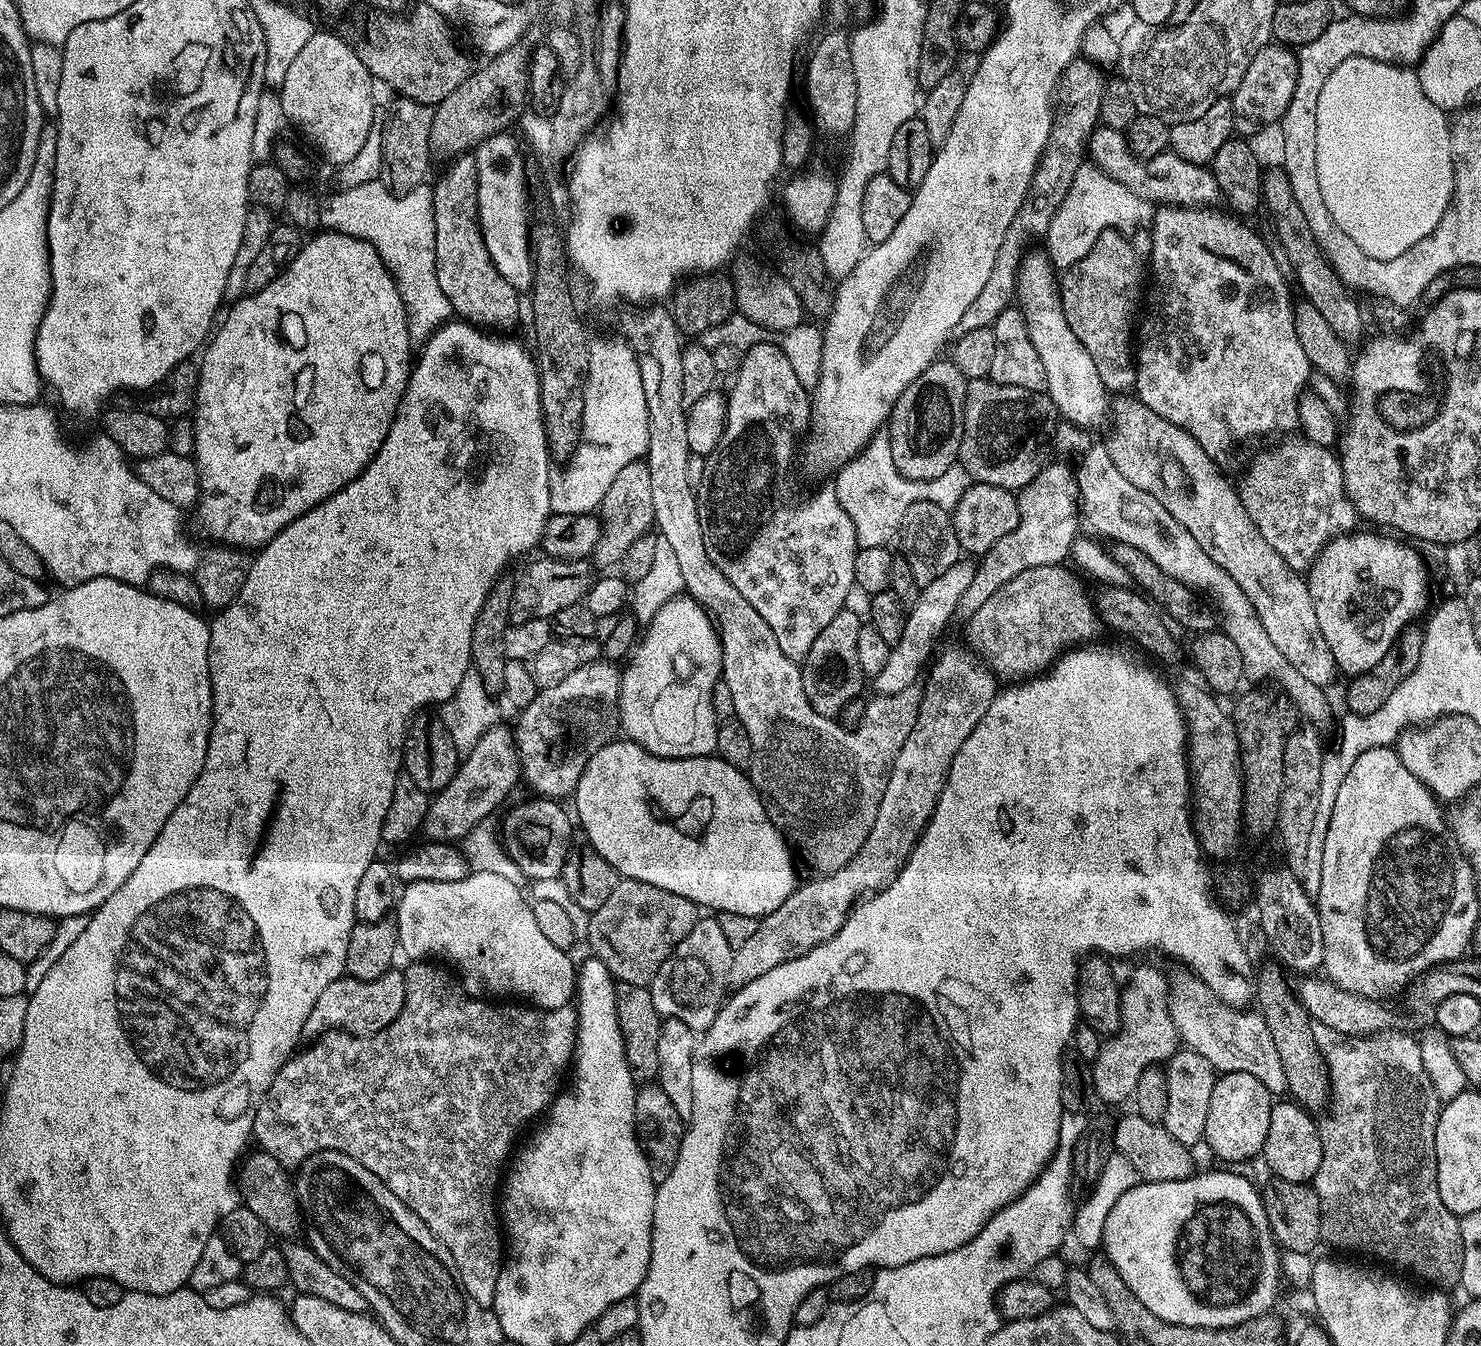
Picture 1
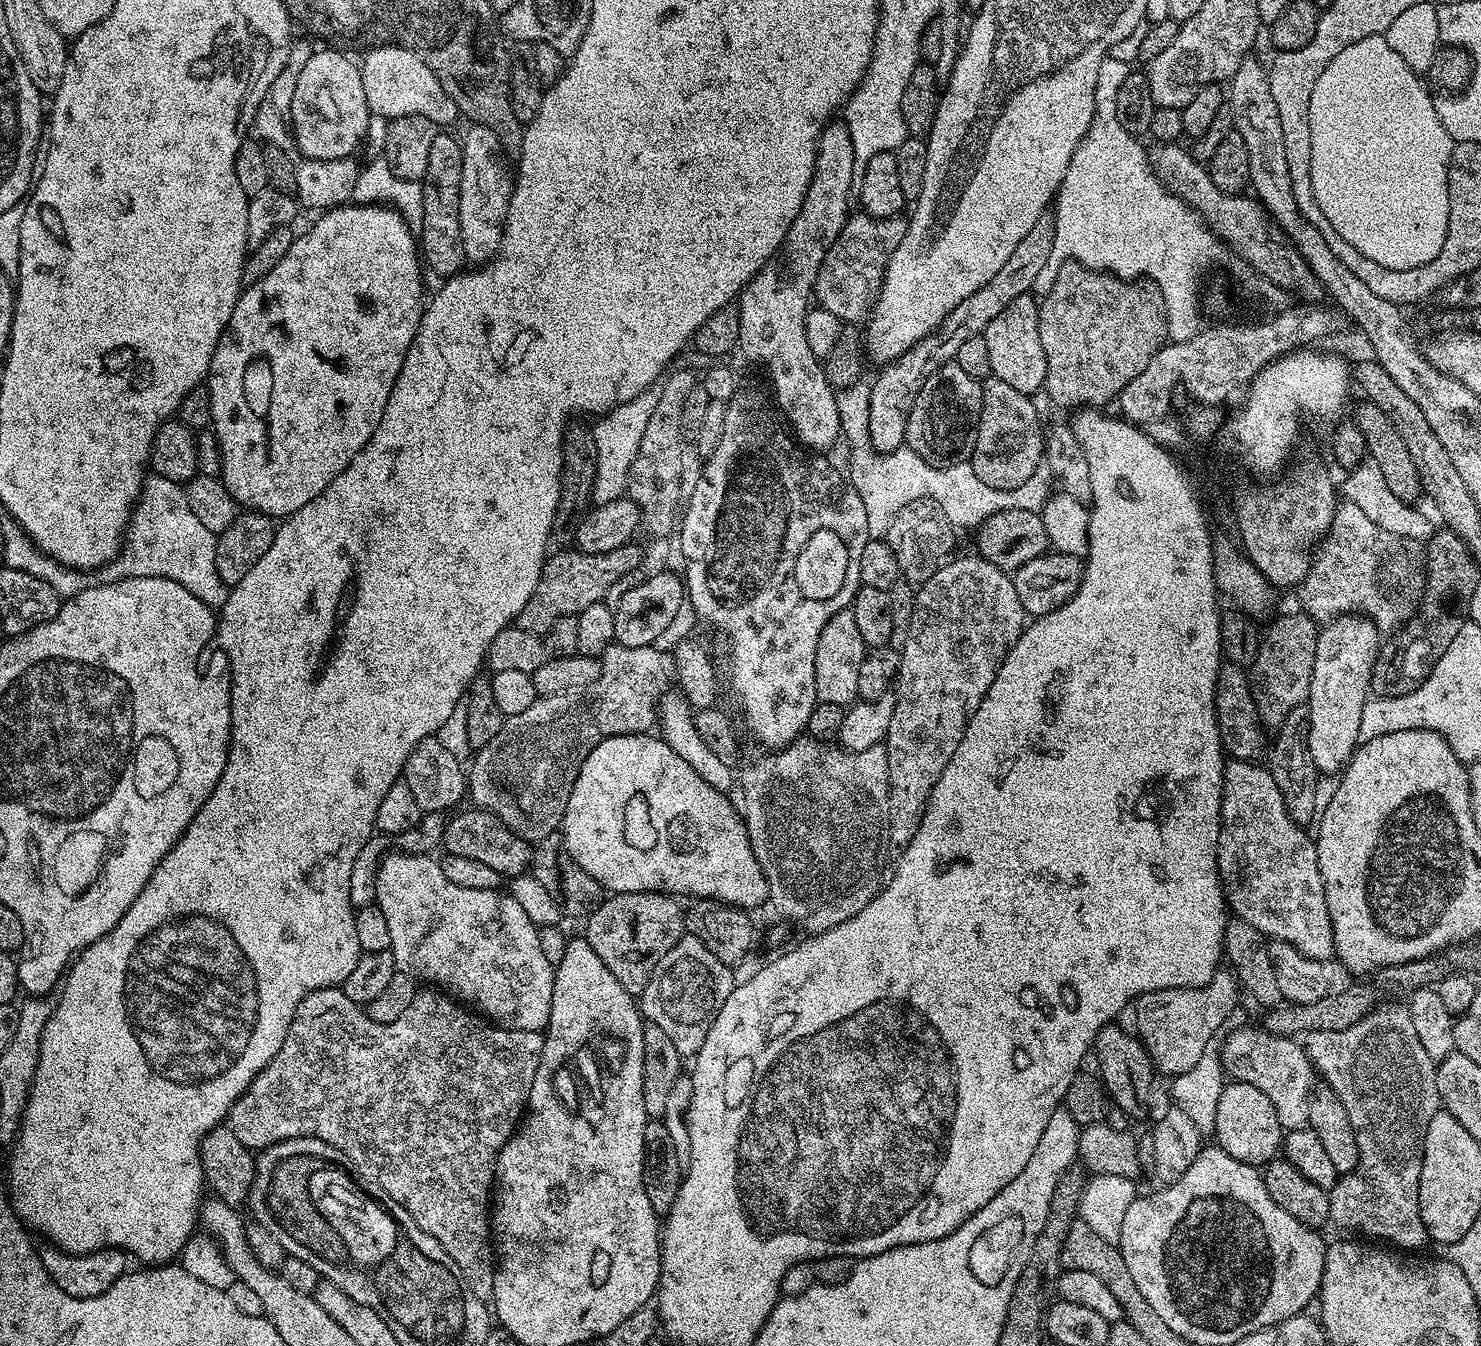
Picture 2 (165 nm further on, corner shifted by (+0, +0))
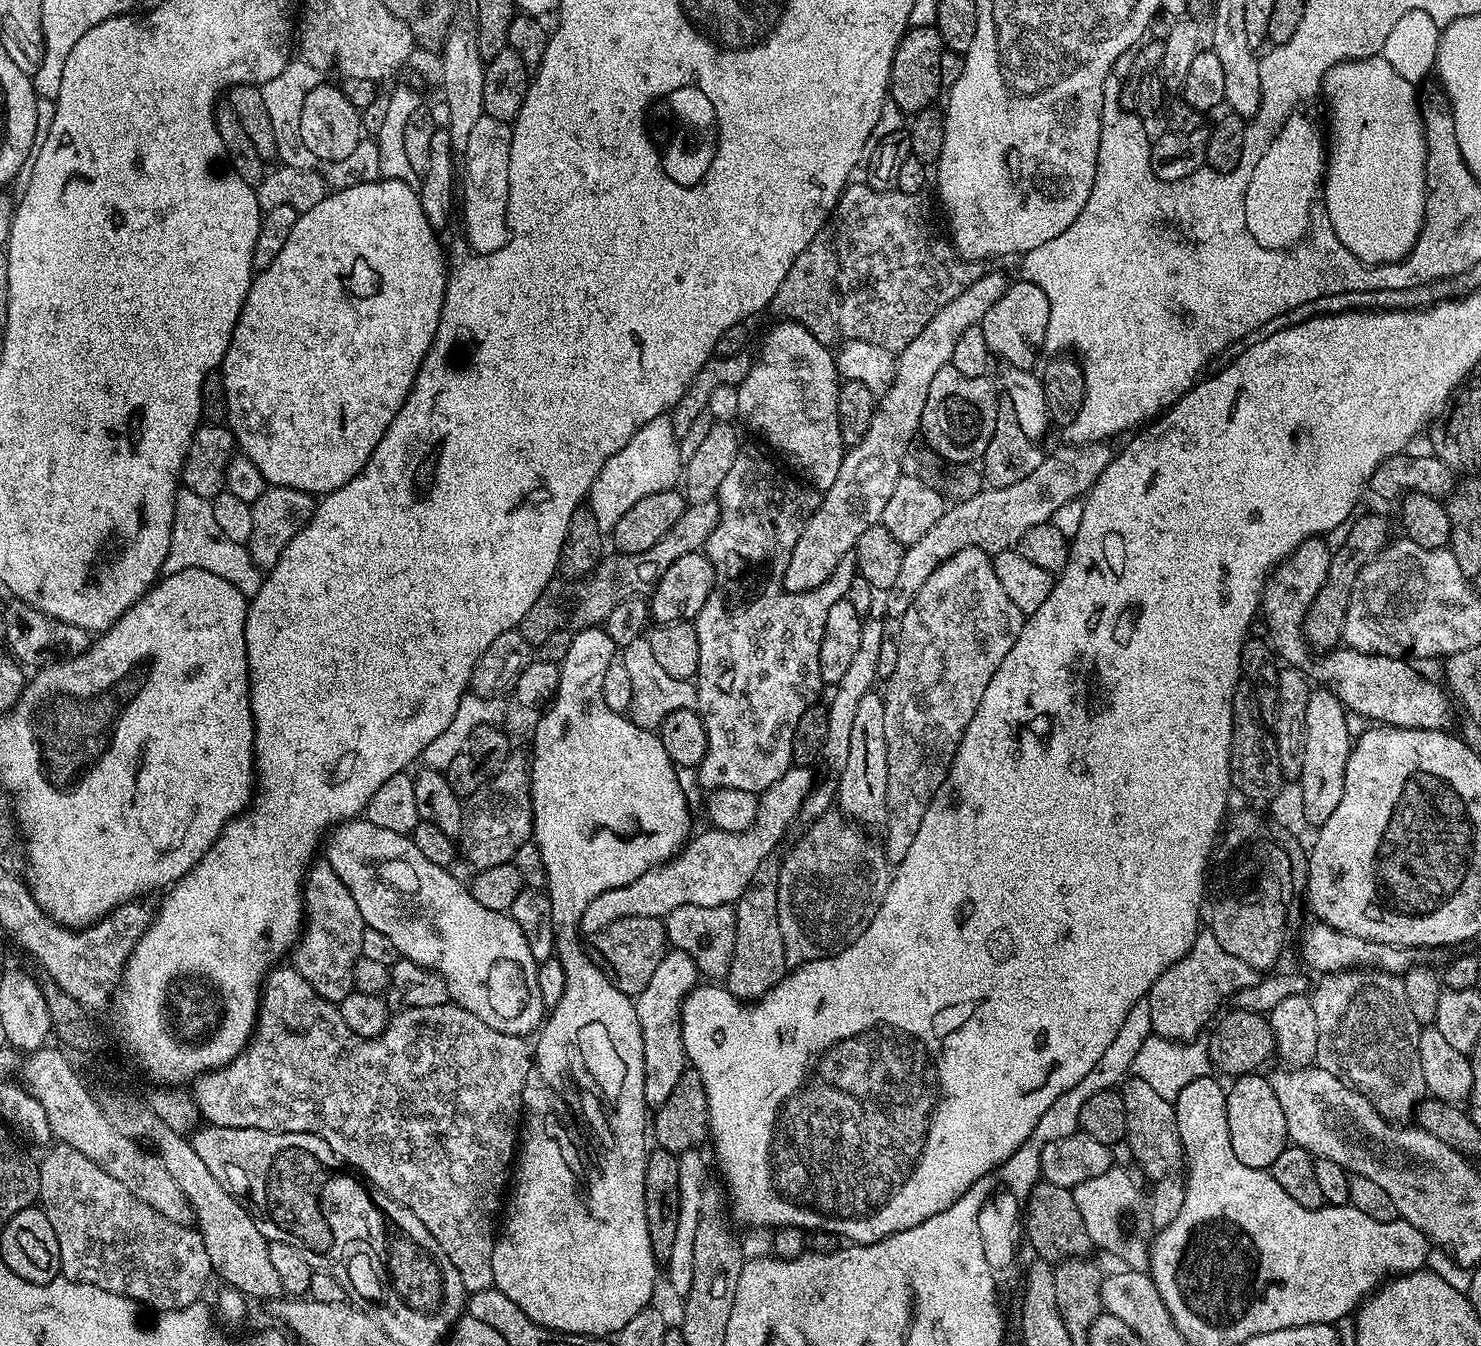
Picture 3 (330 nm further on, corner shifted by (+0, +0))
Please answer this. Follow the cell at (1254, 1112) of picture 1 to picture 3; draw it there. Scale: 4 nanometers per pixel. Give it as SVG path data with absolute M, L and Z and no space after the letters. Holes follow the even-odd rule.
M1249 1074L1235 1077L1227 1089L1226 1118L1230 1122L1230 1146L1238 1154L1238 1162L1251 1168L1271 1169L1278 1154L1289 1143L1286 1130L1286 1114L1274 1094L1271 1079L1267 1075Z

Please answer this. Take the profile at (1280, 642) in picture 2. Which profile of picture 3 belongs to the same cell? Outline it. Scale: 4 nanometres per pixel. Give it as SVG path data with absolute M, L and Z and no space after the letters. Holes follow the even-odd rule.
M1364 516L1358 520L1349 527L1346 542L1342 543L1340 549L1333 551L1326 582L1322 590L1318 590L1318 598L1314 598L1304 619L1304 638L1308 641L1309 648L1320 654L1332 651L1343 641L1342 626L1346 622L1346 610L1350 606L1350 594L1354 590L1354 582L1362 566L1366 566L1375 556L1379 556L1390 543L1386 517Z

